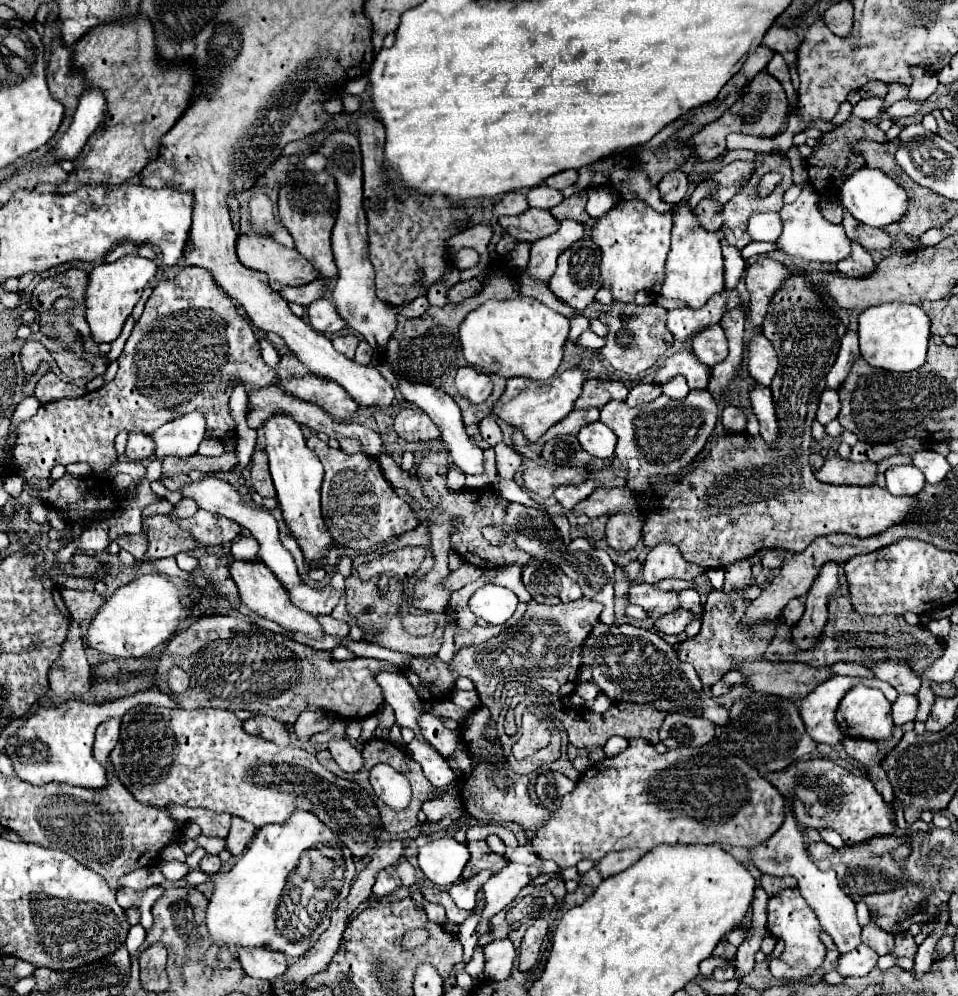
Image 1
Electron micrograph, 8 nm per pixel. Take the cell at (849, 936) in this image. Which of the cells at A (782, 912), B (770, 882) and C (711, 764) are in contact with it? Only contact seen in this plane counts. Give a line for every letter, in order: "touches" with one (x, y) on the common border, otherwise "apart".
A: touches (809, 907)
B: touches (782, 876)
C: touches (779, 826)

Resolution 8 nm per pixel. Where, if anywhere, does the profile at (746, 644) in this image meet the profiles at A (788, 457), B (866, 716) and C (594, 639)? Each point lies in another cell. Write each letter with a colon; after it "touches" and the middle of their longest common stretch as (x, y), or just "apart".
A: touches (736, 561)
B: apart
C: touches (691, 665)

